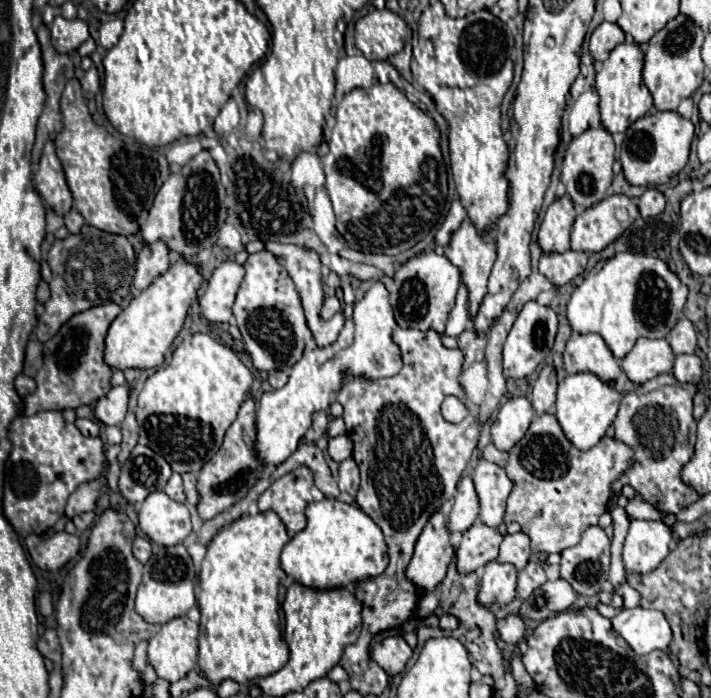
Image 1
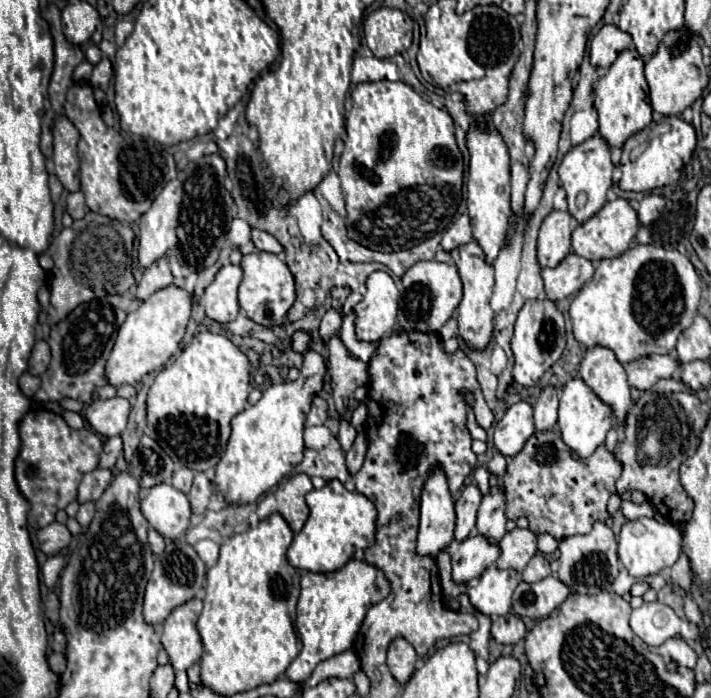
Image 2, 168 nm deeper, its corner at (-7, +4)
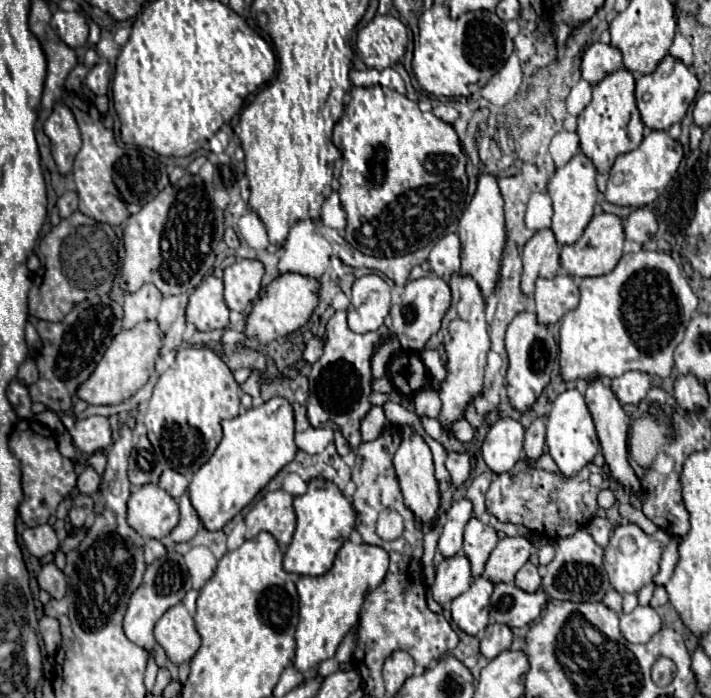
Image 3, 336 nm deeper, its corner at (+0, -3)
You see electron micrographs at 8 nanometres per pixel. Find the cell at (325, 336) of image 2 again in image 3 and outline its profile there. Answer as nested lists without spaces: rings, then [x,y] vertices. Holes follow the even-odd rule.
[[[312,337],[308,343],[306,343],[306,351],[302,355],[302,361],[296,364],[298,370],[302,369],[306,363],[312,365],[314,361],[318,361],[322,357],[322,351],[324,351],[324,343],[326,343],[326,337]]]

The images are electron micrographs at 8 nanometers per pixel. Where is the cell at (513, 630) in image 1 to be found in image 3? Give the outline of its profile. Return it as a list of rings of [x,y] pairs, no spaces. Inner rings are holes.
[[[490,623],[484,631],[484,637],[480,641],[480,653],[486,659],[494,659],[498,653],[510,649],[512,645],[512,631],[508,625],[502,623]]]

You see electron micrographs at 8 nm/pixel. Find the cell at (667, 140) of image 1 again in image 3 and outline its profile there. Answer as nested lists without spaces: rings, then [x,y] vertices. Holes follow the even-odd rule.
[[[650,131],[638,149],[624,153],[616,159],[608,177],[606,201],[614,205],[628,205],[628,207],[644,207],[652,203],[676,175],[682,155],[684,151],[680,141],[672,139],[666,131]]]

